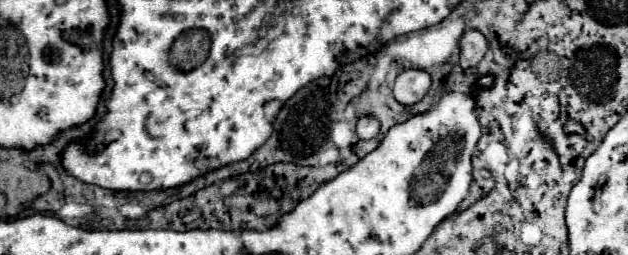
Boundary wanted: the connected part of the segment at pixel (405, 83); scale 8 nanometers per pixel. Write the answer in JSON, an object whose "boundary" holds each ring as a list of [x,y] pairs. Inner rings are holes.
{"boundary":[[[407,69],[397,77],[393,91],[395,91],[395,99],[399,103],[413,105],[425,97],[429,87],[431,87],[429,73],[425,73],[421,69]]]}

